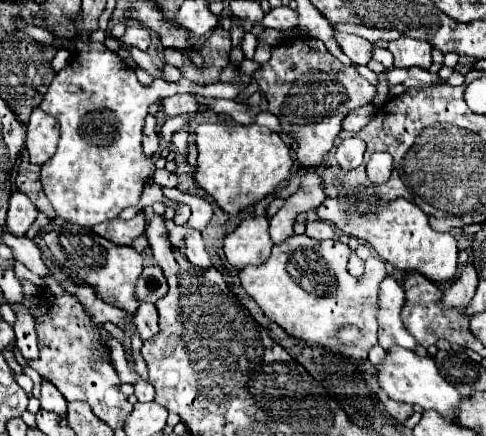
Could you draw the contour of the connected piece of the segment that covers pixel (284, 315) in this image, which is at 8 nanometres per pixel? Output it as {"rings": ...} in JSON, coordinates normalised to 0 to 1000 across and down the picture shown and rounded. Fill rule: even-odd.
{"rings":[[[597,541],[593,550],[584,550],[580,560],[568,560],[560,569],[556,592],[535,606],[535,610],[502,610],[498,619],[490,619],[498,661],[523,683],[523,693],[543,711],[543,720],[551,729],[560,729],[576,752],[584,752],[593,766],[621,775],[621,780],[638,780],[638,784],[654,784],[671,798],[683,798],[691,807],[704,807],[712,817],[749,826],[757,821],[757,803],[778,784],[774,780],[774,757],[778,757],[778,739],[774,739],[774,711],[778,711],[778,656],[786,647],[786,638],[794,633],[794,601],[782,592],[757,592],[753,596],[753,624],[741,638],[728,638],[716,628],[712,606],[720,592],[724,573],[695,555],[695,550],[646,550],[634,541]],[[712,743],[728,743],[741,761],[745,775],[728,789],[708,789],[691,775],[695,757],[708,752]]]}

